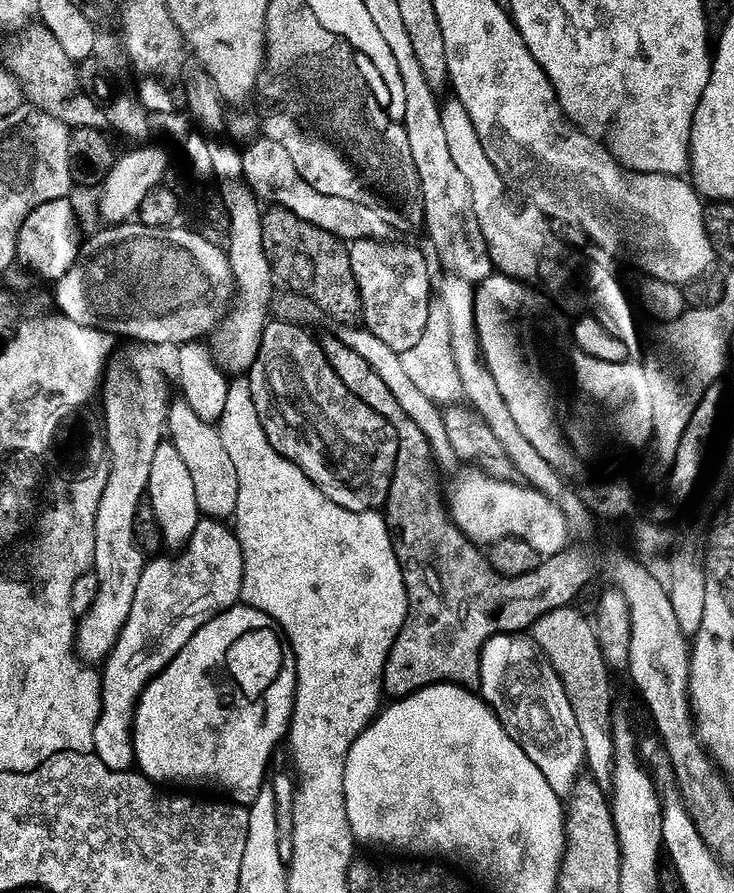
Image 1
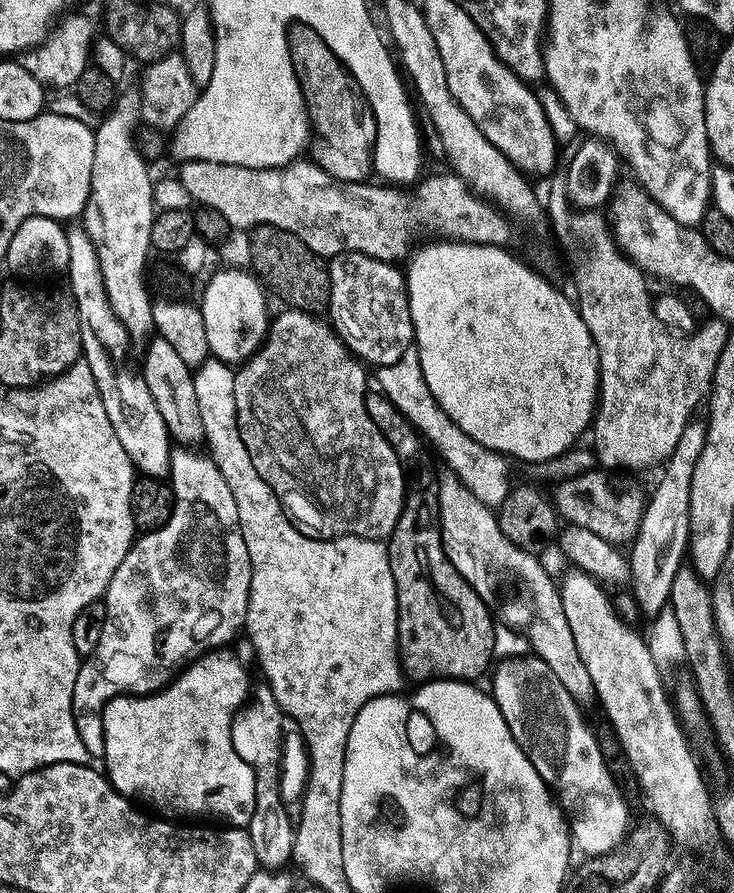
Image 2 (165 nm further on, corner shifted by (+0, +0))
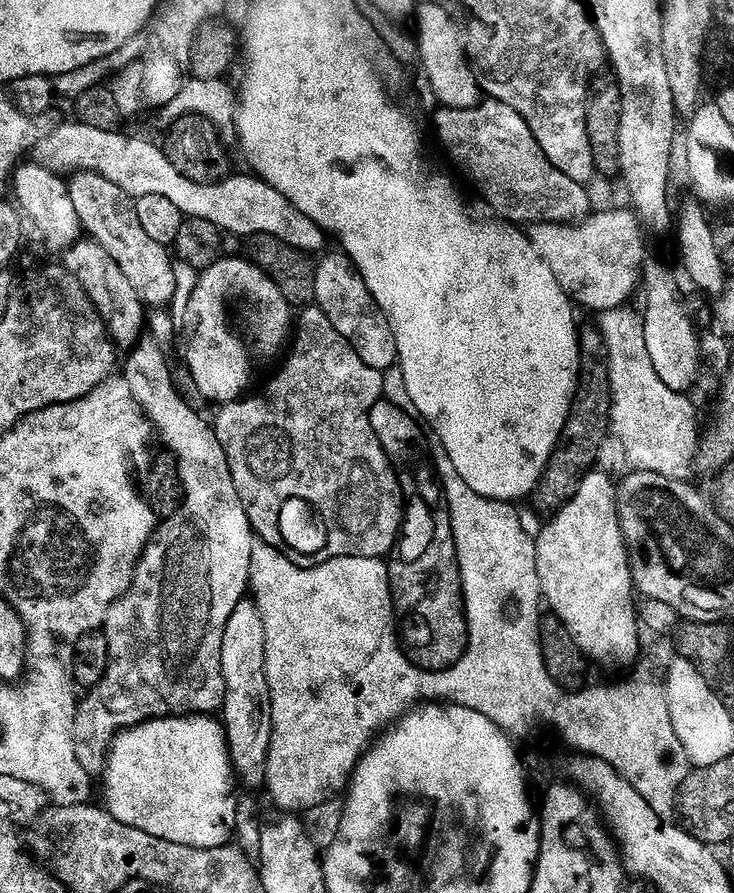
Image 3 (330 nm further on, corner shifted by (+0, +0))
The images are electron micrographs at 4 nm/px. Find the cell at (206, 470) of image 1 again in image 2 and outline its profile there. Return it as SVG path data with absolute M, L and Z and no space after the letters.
M156 338L156 341L148 348L144 356L144 369L142 375L154 402L158 402L158 410L166 422L168 431L173 441L182 443L184 446L196 446L205 439L206 420L202 415L202 400L196 397L197 385L194 383L193 369L189 368L186 362L163 338Z

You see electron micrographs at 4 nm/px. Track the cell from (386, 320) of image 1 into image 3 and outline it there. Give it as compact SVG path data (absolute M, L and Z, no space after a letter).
M339 250L327 252L325 251L319 257L319 259L321 258L320 261L315 261L312 270L311 299L314 301L315 307L320 308L322 314L326 314L330 326L334 326L334 330L338 330L338 334L342 334L342 338L346 338L346 342L352 347L354 354L358 354L358 358L362 358L362 362L366 362L366 366L374 366L381 370L393 367L397 363L396 347L394 346L392 331L386 318L380 312L380 307L374 302L370 292L366 290L359 272L353 268L351 260Z

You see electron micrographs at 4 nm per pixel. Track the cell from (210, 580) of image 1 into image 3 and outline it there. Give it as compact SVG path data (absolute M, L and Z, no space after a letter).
M149 338L137 339L134 346L127 349L128 357L124 360L124 369L122 375L126 386L130 386L130 394L134 394L134 402L144 411L149 425L158 435L164 439L163 447L171 452L176 458L178 474L184 487L184 494L180 501L180 509L173 516L165 516L157 523L153 534L148 539L148 544L140 552L140 557L136 563L136 569L132 575L130 586L119 598L106 610L102 631L106 634L108 643L108 665L102 674L102 678L96 685L87 689L80 700L80 705L74 708L74 715L70 725L70 735L74 742L74 754L78 762L90 774L100 774L104 771L104 762L108 755L108 749L112 747L112 740L116 737L121 728L129 728L131 724L140 724L144 720L153 720L156 716L182 716L185 714L212 714L217 711L224 703L224 679L222 678L222 630L226 630L226 618L230 618L230 610L240 600L245 599L248 587L248 567L250 566L250 546L254 539L252 526L248 522L248 515L244 512L244 501L238 496L238 491L234 488L232 481L232 469L228 467L228 459L224 453L224 448L218 442L215 427L208 424L187 404L189 402L172 381L173 369L168 366L165 349Z

